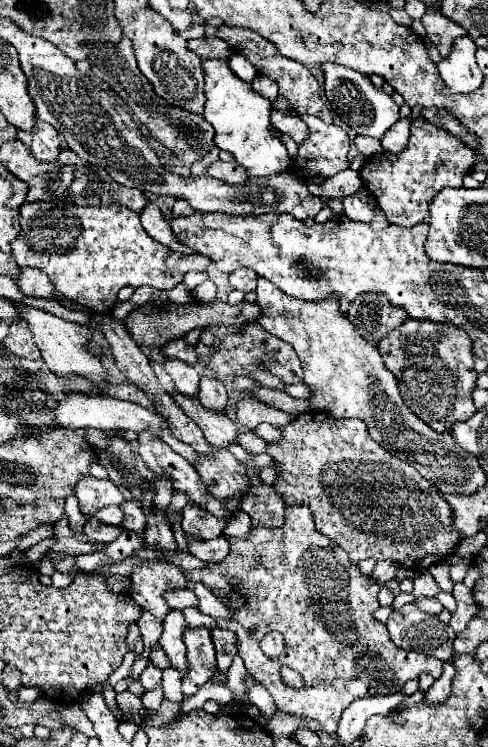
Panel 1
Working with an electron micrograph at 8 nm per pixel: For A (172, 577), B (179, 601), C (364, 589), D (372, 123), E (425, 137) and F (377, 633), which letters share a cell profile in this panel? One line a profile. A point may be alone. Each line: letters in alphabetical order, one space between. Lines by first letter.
A
B
C F
D
E

